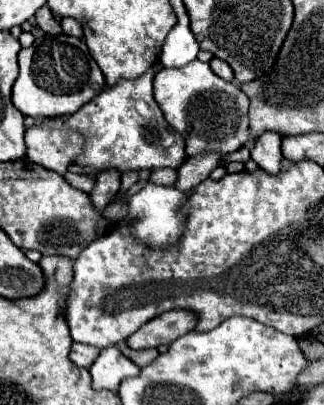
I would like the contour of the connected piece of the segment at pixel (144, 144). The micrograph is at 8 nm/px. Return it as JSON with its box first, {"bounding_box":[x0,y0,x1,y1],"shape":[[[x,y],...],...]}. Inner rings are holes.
{"bounding_box":[65,68,185,176],"shape":[[[153,68],[135,80],[121,78],[115,86],[107,86],[93,102],[87,102],[77,114],[65,118],[65,130],[83,134],[83,150],[75,158],[81,168],[91,168],[93,176],[105,170],[141,172],[159,168],[179,168],[185,156],[185,138],[171,130],[153,98]]]}

